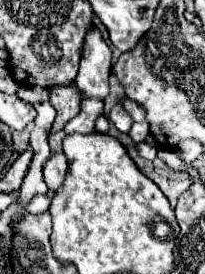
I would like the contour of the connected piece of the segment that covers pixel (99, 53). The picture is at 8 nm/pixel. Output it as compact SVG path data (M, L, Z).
M91 27L85 35L75 85L85 97L105 99L109 93L109 75L111 75L111 49L103 41L97 27Z

